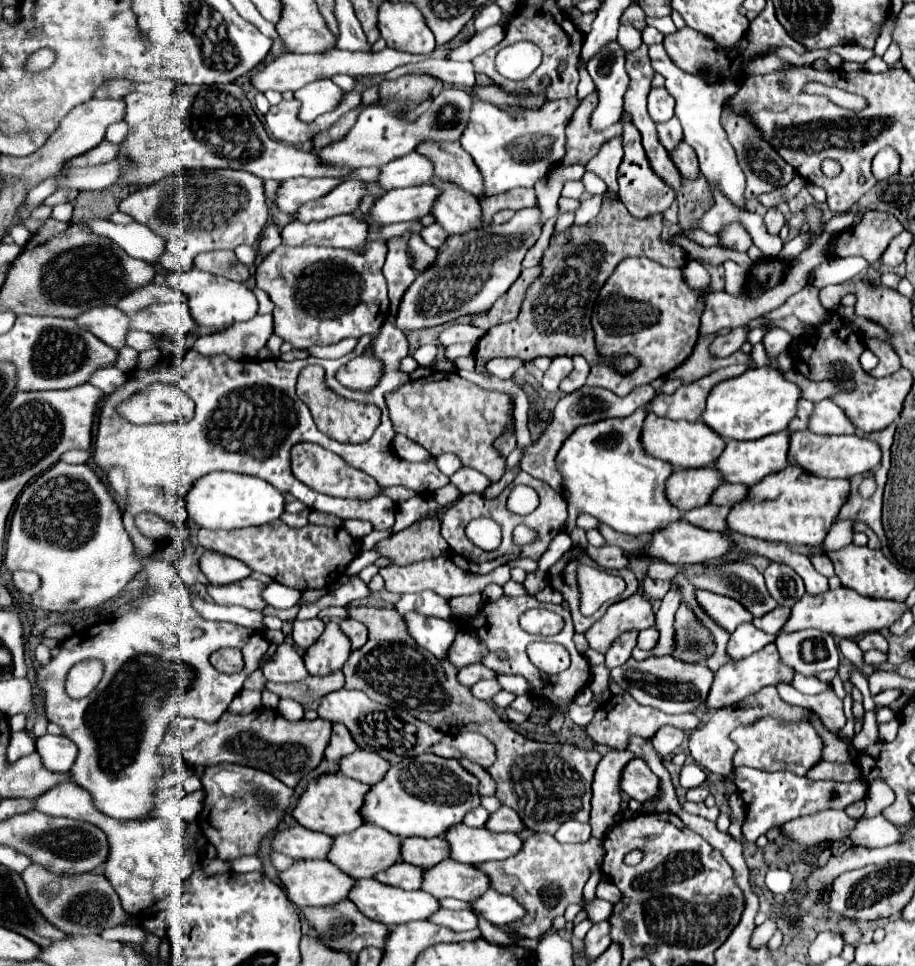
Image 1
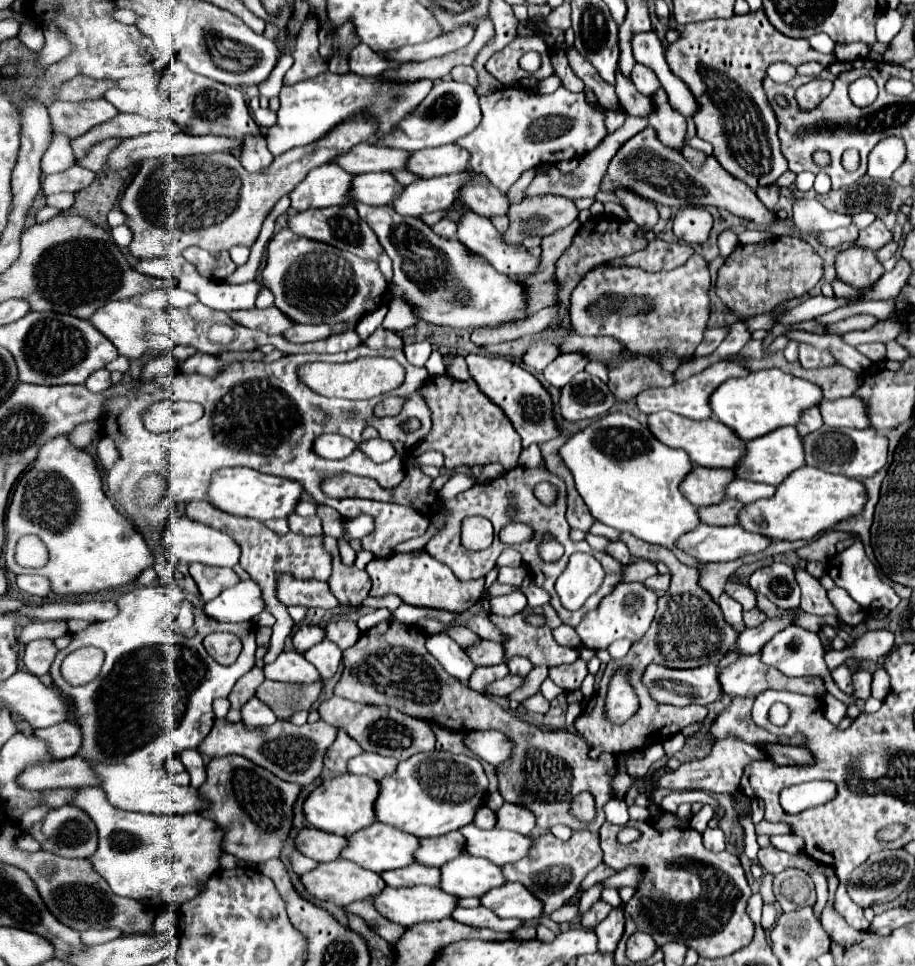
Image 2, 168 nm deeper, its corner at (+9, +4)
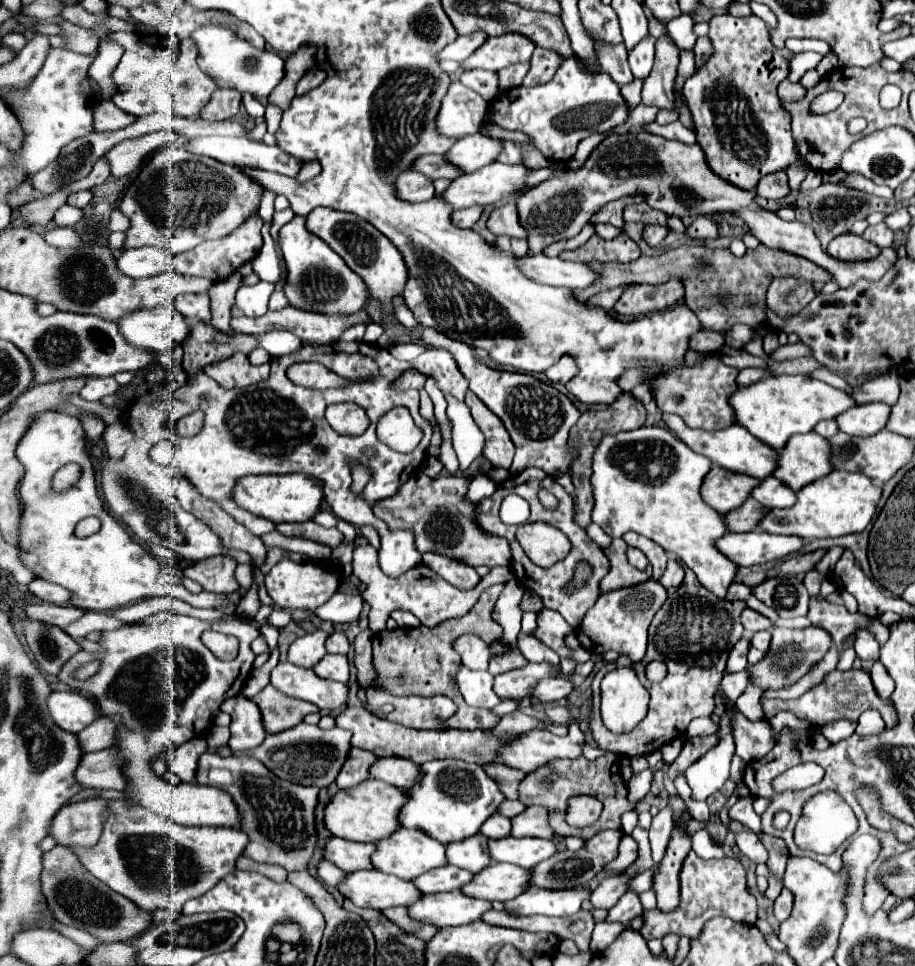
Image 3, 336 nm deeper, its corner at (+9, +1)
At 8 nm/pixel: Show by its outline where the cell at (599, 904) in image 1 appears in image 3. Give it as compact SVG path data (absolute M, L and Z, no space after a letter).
M649 869L641 875L637 875L635 879L629 881L629 891L635 891L635 893L641 893L641 891L649 891L651 889L651 879L655 875L655 869Z

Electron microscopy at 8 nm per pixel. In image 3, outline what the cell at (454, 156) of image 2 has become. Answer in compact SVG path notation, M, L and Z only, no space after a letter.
M481 133L469 135L469 139L459 139L445 155L447 163L457 167L461 173L473 173L497 159L501 153L499 141L483 137Z

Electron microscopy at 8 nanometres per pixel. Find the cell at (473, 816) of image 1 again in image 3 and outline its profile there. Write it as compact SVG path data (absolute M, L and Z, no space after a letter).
M499 813L491 815L483 825L481 825L481 833L485 837L507 837L511 831L511 821Z

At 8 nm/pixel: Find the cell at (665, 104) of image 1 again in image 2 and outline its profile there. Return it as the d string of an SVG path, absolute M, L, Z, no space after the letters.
M635 64L633 72L631 72L631 80L637 86L637 90L645 96L651 96L659 86L655 72L649 66L643 66L643 64Z

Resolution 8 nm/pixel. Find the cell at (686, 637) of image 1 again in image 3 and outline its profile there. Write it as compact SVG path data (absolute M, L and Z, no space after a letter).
M683 565L685 579L679 589L667 597L663 607L655 613L649 625L649 661L663 661L667 665L667 675L661 683L651 683L645 677L645 663L641 667L641 683L647 685L645 689L651 693L649 713L647 717L629 733L613 735L602 722L600 715L601 689L600 683L609 669L631 666L628 655L620 655L614 662L608 662L600 669L592 681L592 713L589 717L589 727L593 741L603 751L613 751L623 757L635 755L649 755L661 749L665 743L685 735L687 725L695 717L709 717L715 709L715 695L725 673L727 657L731 647L741 639L743 625L741 625L741 611L745 603L741 601L721 601L711 591L707 591L689 567Z

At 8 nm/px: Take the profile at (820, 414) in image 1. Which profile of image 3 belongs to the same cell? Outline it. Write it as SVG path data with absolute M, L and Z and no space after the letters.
M863 403L853 405L849 411L835 417L841 431L847 435L859 435L869 437L881 431L889 419L891 407L885 403Z

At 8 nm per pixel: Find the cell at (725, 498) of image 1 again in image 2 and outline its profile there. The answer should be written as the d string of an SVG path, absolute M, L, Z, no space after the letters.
M735 478L729 486L727 486L727 498L739 500L743 504L751 504L753 500L761 500L761 498L769 498L775 494L775 488L769 484L759 484L759 482L751 482L751 480L743 480L743 478Z

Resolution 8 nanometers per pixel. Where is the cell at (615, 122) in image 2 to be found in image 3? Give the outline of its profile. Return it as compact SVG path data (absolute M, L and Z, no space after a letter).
M635 79L635 81L631 83L631 87L621 89L621 95L623 95L623 99L625 99L629 111L633 111L633 109L641 103L641 81Z

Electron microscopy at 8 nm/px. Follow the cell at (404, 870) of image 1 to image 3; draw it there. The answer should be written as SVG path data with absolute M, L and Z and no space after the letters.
M447 865L447 867L437 867L433 871L427 871L425 875L419 875L417 879L411 879L411 881L421 893L439 893L439 891L459 889L469 879L471 879L469 871Z

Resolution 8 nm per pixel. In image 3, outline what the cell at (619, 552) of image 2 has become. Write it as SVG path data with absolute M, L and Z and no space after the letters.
M629 547L627 549L627 561L633 567L637 567L637 569L645 569L647 567L647 557L639 549L635 549L635 547Z

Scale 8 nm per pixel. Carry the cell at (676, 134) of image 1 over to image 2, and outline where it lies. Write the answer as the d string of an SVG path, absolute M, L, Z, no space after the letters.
M617 68L617 82L615 82L615 92L629 116L649 116L653 110L653 104L647 96L641 96L637 88L633 88L633 82L621 74L621 68Z

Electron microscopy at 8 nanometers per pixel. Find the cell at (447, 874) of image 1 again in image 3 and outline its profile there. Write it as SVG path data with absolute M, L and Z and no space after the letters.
M493 863L477 873L461 887L469 897L485 901L507 901L525 891L529 885L529 871L511 863Z

